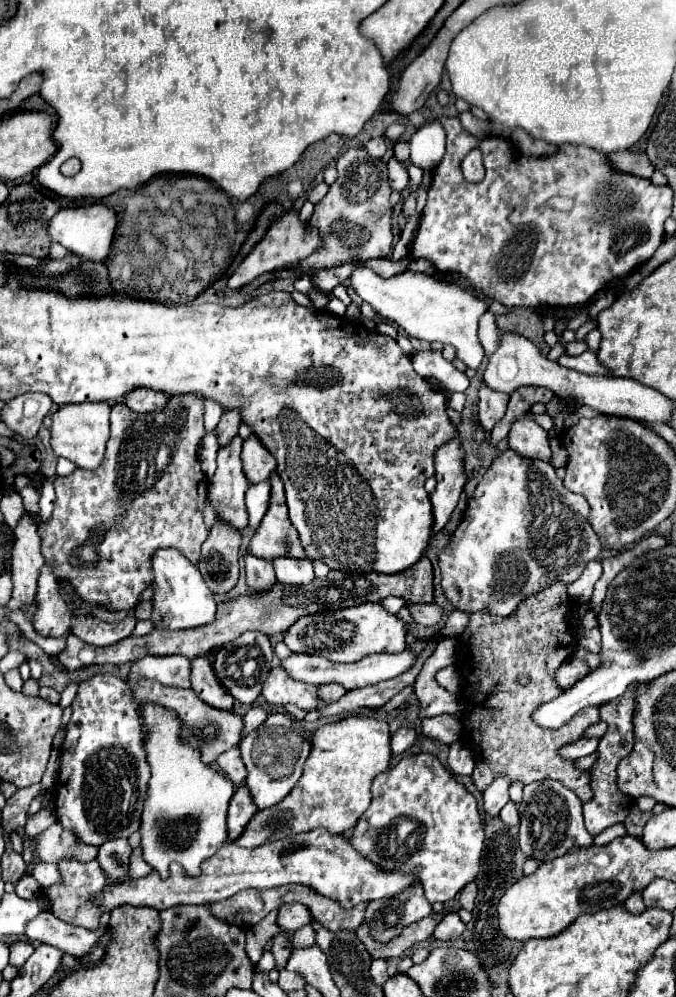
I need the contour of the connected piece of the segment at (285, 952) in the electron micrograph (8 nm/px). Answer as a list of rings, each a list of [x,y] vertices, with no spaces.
[[[278,935],[278,937],[274,937],[270,951],[272,951],[274,959],[276,959],[276,969],[280,971],[280,969],[286,967],[286,961],[288,961],[290,951],[292,951],[292,943],[284,935]]]

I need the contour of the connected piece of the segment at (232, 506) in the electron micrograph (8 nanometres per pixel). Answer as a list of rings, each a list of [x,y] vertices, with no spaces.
[[[236,435],[226,447],[218,451],[218,469],[208,481],[208,493],[218,519],[230,523],[240,531],[248,525],[244,493],[250,487],[250,481],[244,475],[240,459],[242,443],[242,437]]]

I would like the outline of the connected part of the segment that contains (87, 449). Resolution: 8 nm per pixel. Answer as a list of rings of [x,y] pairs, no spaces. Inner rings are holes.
[[[100,401],[100,403],[80,403],[80,405],[62,405],[58,411],[54,411],[52,417],[52,451],[58,457],[66,457],[78,467],[84,469],[94,469],[102,463],[104,457],[104,447],[110,435],[110,405]]]

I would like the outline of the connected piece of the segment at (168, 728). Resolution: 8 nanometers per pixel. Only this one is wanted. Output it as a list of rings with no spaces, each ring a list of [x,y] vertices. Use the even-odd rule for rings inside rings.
[[[144,703],[140,711],[144,721],[144,751],[152,773],[142,811],[142,823],[138,829],[142,857],[154,871],[162,875],[162,879],[168,877],[170,863],[180,863],[188,875],[198,875],[200,865],[228,841],[226,811],[234,795],[234,785],[222,771],[202,763],[200,749],[192,747],[182,737],[184,723],[178,719],[178,715],[174,715],[174,711],[154,703]],[[184,817],[198,821],[198,831],[188,847],[170,847],[166,843],[170,823],[176,823]]]

